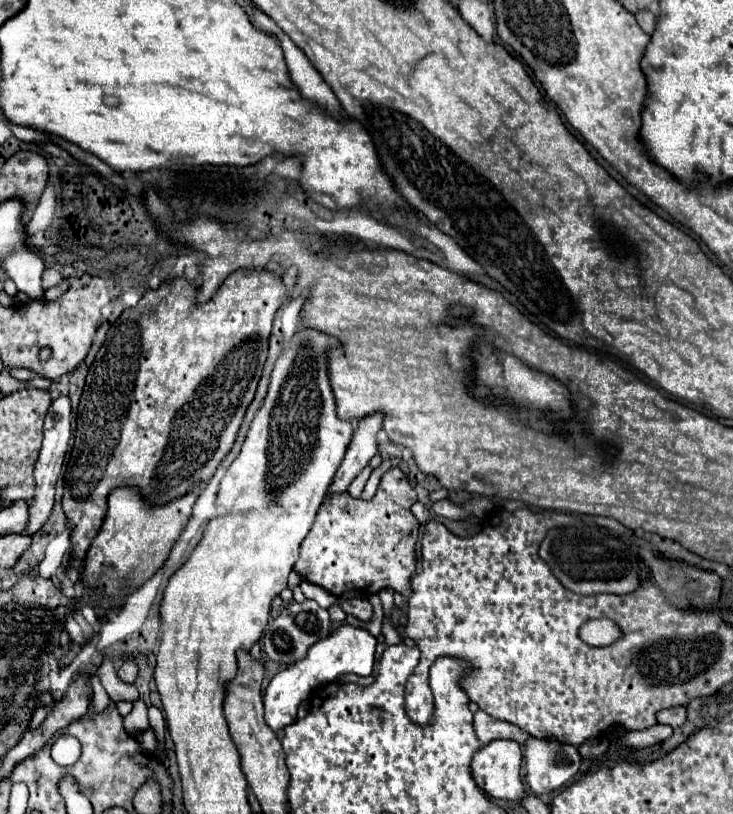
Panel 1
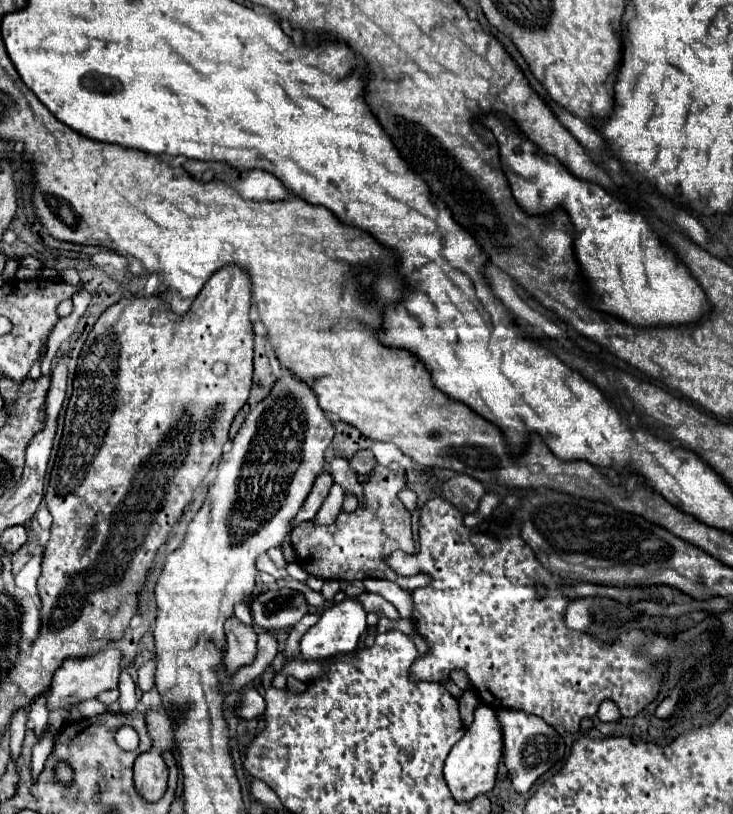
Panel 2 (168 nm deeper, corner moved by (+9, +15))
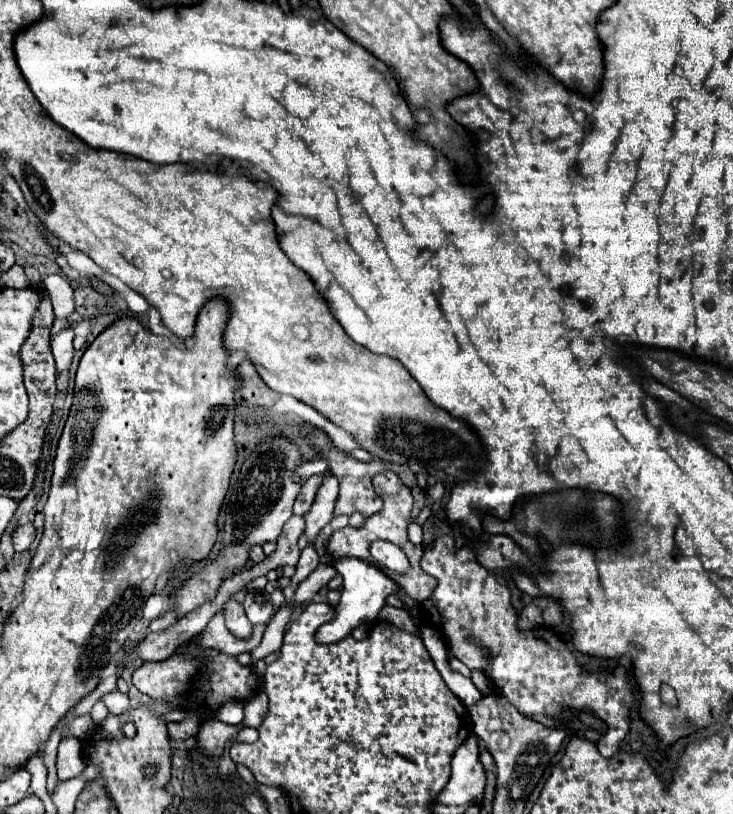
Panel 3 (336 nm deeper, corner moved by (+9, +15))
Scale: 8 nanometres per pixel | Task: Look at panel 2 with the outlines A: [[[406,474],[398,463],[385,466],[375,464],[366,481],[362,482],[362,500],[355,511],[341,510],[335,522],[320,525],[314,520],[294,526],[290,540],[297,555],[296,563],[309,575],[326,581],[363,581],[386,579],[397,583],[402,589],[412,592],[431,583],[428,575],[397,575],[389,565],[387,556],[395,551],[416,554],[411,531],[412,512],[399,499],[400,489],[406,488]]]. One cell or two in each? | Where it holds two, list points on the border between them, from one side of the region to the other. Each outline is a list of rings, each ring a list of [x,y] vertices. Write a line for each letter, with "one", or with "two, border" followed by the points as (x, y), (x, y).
A: one

